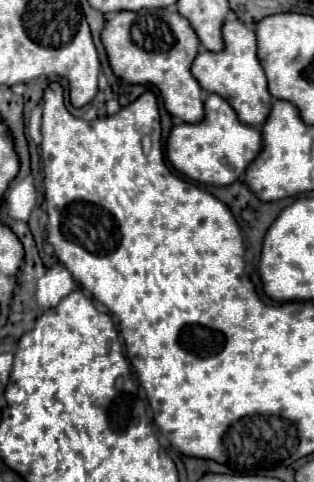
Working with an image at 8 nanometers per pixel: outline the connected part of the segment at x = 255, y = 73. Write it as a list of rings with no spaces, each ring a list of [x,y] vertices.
[[[227,19],[221,27],[223,33],[223,51],[211,53],[201,51],[193,65],[191,73],[199,81],[201,89],[207,93],[217,93],[223,97],[233,111],[237,113],[239,121],[245,125],[259,127],[267,119],[267,113],[271,111],[271,95],[267,91],[267,79],[257,59],[257,43],[255,43],[255,31],[243,25],[239,19]]]

